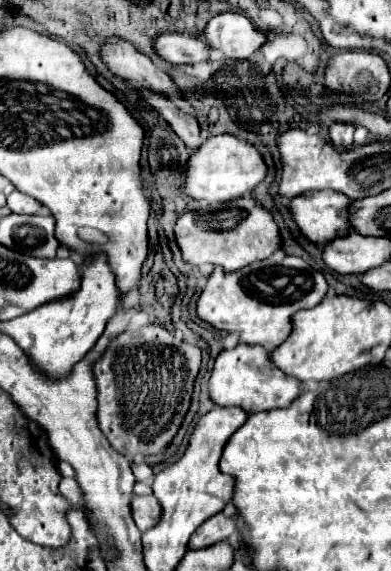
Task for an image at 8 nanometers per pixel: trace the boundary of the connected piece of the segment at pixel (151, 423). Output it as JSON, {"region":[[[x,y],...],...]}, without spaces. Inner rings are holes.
{"region":[[[163,323],[119,333],[93,367],[97,385],[97,423],[111,447],[131,457],[163,453],[189,411],[199,367],[201,349],[177,341]]]}

